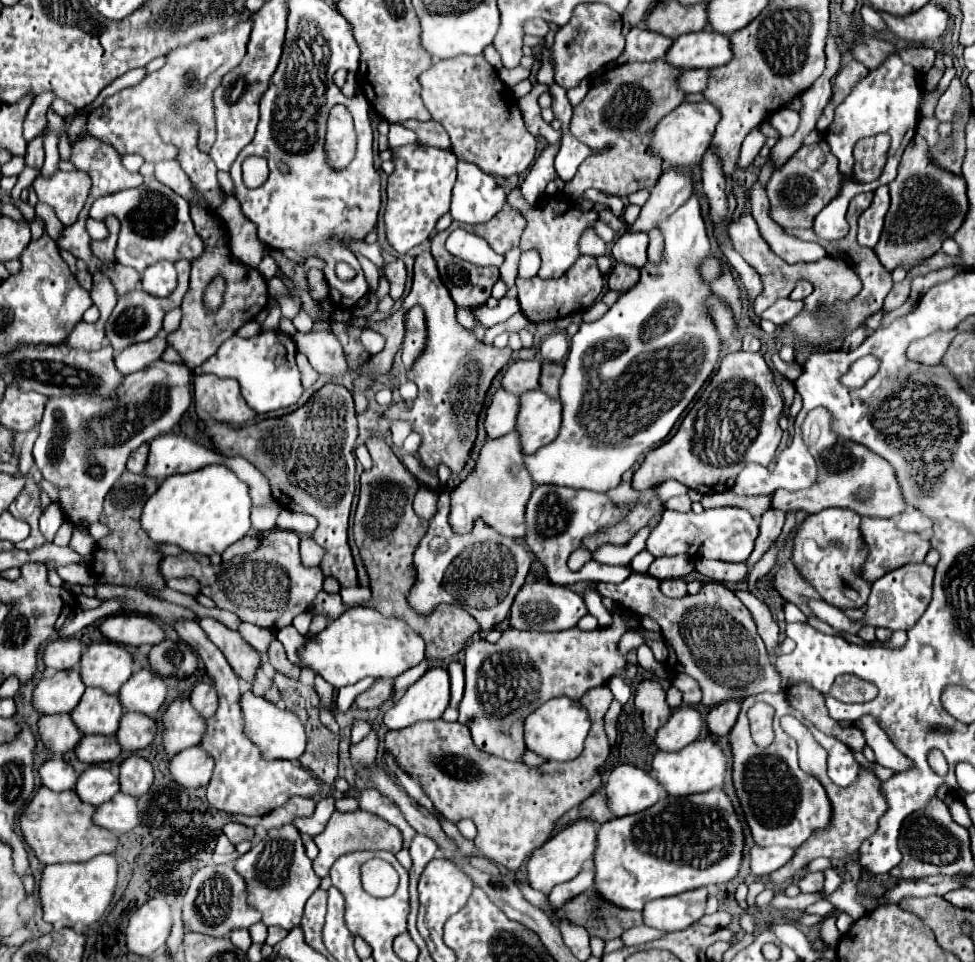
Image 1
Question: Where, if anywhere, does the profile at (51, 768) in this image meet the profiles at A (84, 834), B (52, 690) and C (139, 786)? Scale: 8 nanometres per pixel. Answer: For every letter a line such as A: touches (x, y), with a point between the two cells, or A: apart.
A: touches (55, 790)
B: apart
C: apart

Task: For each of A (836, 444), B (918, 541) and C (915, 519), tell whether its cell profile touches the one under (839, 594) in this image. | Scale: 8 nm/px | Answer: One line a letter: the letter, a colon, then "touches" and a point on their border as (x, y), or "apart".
A: touches (837, 507)
B: touches (868, 551)
C: apart

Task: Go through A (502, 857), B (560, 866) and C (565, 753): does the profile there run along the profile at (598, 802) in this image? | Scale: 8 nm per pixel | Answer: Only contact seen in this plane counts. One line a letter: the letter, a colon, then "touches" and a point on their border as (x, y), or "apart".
A: touches (575, 806)
B: touches (577, 820)
C: apart

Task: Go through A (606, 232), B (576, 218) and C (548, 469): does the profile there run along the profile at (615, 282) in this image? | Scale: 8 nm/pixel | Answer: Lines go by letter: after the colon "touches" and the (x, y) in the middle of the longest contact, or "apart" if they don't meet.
A: apart
B: apart
C: touches (637, 282)

